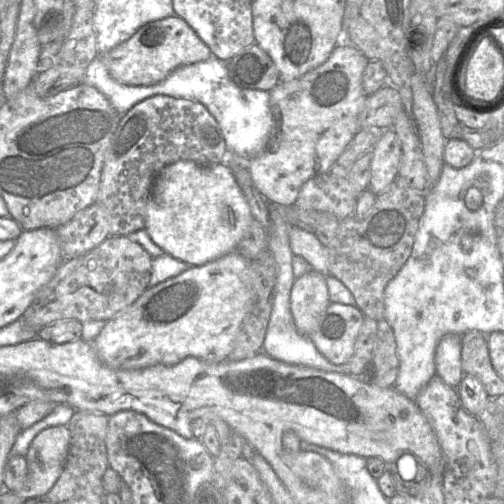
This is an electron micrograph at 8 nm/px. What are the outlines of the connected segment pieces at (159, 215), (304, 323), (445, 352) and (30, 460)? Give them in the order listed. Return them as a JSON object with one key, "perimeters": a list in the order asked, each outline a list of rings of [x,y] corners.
{"perimeters":[[[[182,160],[167,165],[156,176],[147,204],[145,230],[165,254],[189,266],[202,266],[236,252],[237,245],[253,220],[250,207],[225,163],[201,165]]],[[[313,269],[295,278],[290,293],[290,308],[301,335],[310,336],[329,304],[326,276]]],[[[449,333],[437,344],[435,352],[435,368],[438,375],[448,386],[458,387],[462,378],[461,335]]],[[[67,425],[49,427],[37,434],[25,455],[28,468],[25,485],[16,494],[24,500],[44,498],[64,469],[69,444],[70,432]]]]}

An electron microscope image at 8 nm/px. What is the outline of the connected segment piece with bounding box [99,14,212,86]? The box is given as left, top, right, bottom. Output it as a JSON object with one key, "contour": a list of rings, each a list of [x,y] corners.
{"contour":[[[174,14],[143,25],[128,40],[108,52],[99,53],[99,57],[116,81],[149,86],[163,81],[181,66],[208,60],[212,52],[185,20]]]}

